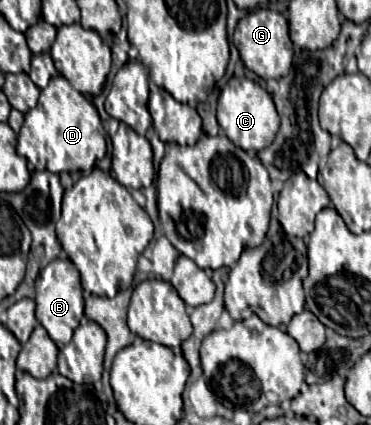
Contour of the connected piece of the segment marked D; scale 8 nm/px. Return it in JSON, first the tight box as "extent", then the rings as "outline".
{"extent":[16,76,107,174],"outline":[[[53,76],[49,86],[41,90],[39,104],[25,114],[18,133],[16,152],[24,156],[36,170],[60,174],[63,170],[81,170],[89,174],[97,160],[107,152],[106,131],[99,114],[87,98],[77,92],[63,76]]]}

